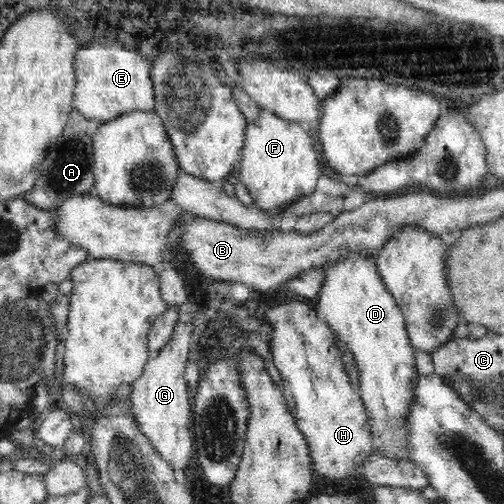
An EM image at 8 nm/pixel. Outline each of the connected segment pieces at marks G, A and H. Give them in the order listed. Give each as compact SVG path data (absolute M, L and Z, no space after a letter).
M183 312L178 318L171 340L157 353L156 357L149 357L142 370L142 374L132 382L132 392L130 396L130 407L134 413L136 422L140 430L148 437L148 440L154 445L154 448L160 453L160 456L167 460L175 469L186 470L190 464L190 458L194 453L193 431L192 431L192 406L190 397L188 397L188 385L186 385L185 371L187 368L188 356L192 336L194 336L192 316Z
M72 108L62 136L47 148L47 155L41 164L40 176L29 191L18 197L40 210L52 211L68 197L82 193L93 193L94 173L92 140L99 122L88 120L76 108Z
M290 302L266 310L264 322L270 326L270 353L282 378L283 395L298 428L307 440L313 468L327 478L352 478L372 448L369 416L356 388L352 386L336 347L336 337L315 306Z

